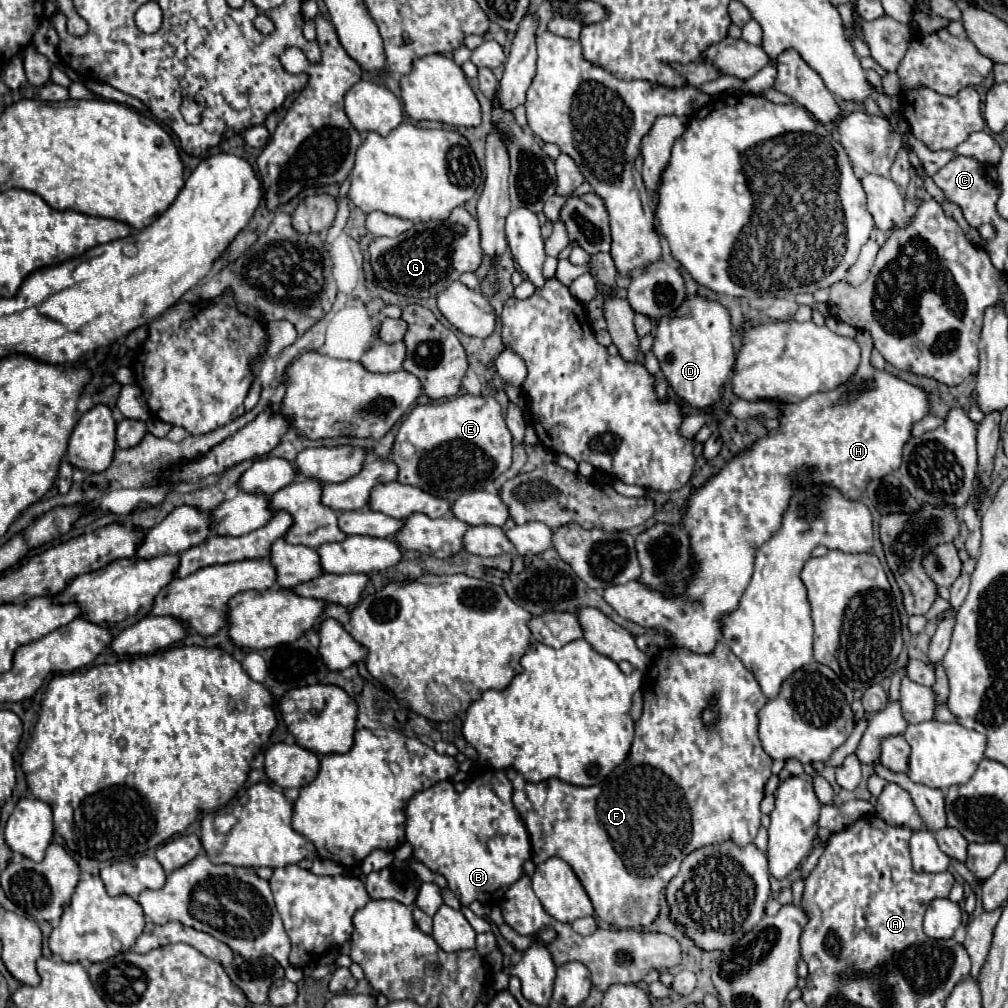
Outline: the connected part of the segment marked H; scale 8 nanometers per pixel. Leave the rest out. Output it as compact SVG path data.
M857 332L855 340L861 348L861 362L851 376L851 382L837 386L833 392L813 394L799 404L787 404L777 430L735 454L715 476L687 498L683 528L689 536L693 576L687 580L685 592L679 596L653 592L639 580L631 580L621 586L607 586L603 598L621 618L635 624L661 624L661 632L667 632L673 642L672 647L685 648L695 654L713 654L721 640L723 616L737 610L739 598L749 586L759 546L781 528L781 518L795 494L793 476L797 476L797 482L803 488L825 484L837 488L847 500L859 500L869 482L893 474L901 466L903 446L911 436L913 424L929 414L929 396L923 388L871 366L869 354L873 350L873 342L867 332Z

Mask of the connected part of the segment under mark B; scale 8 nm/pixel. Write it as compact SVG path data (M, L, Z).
M491 774L479 776L467 784L463 792L457 792L449 780L431 786L411 798L407 804L407 842L413 846L413 860L423 862L431 872L443 874L453 894L461 904L469 906L473 900L481 904L497 904L503 900L503 890L523 876L523 864L531 858L531 844L527 828L513 808L509 798L501 798Z

